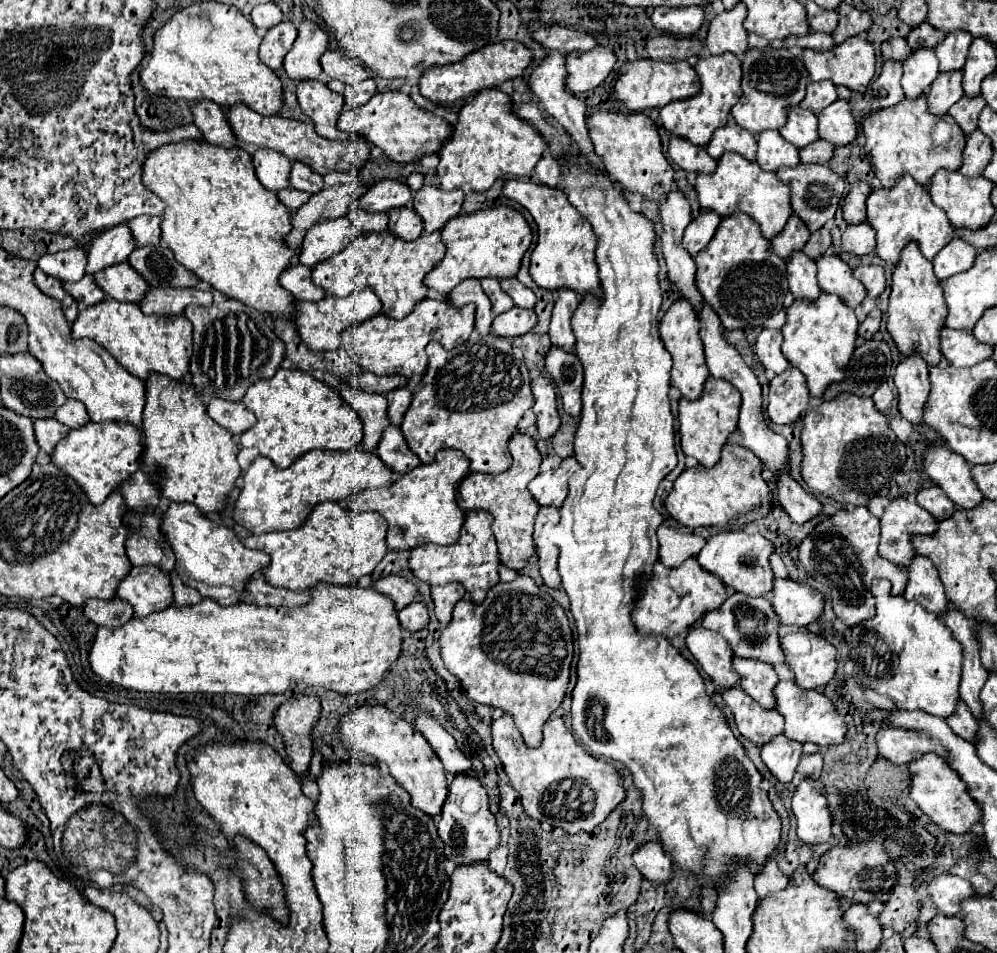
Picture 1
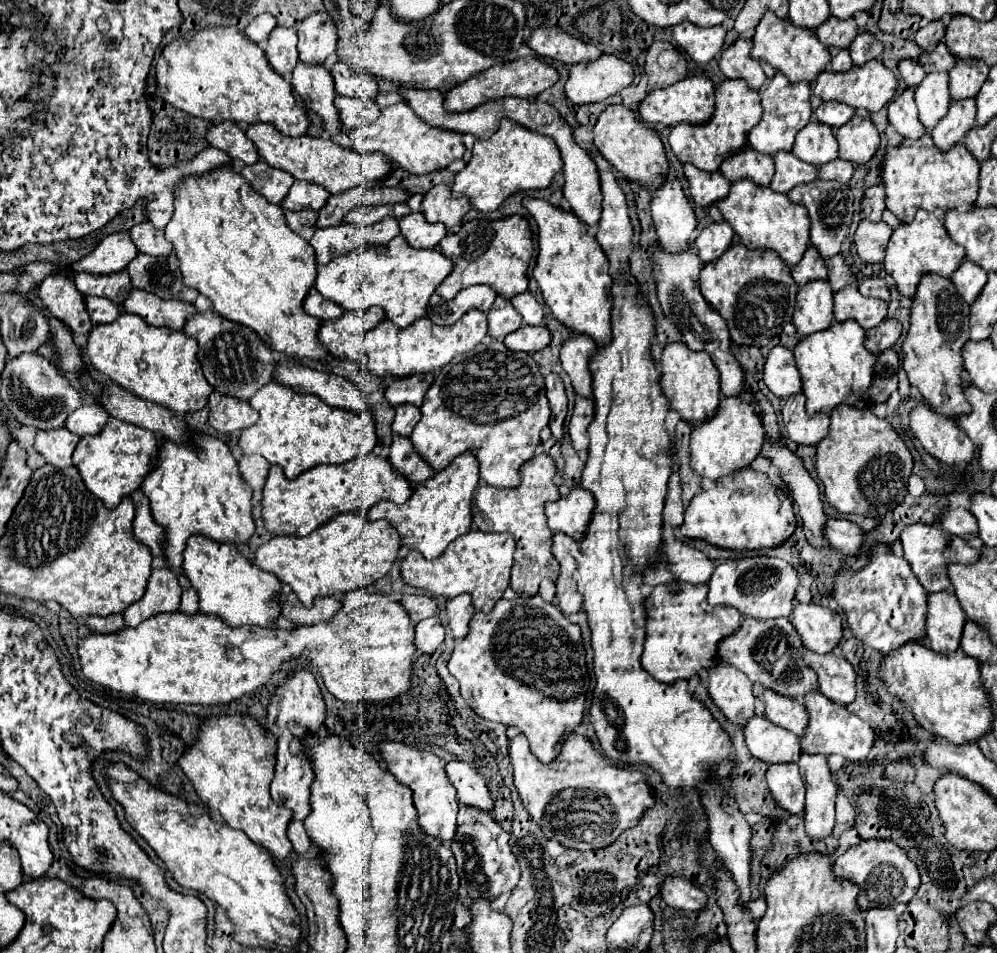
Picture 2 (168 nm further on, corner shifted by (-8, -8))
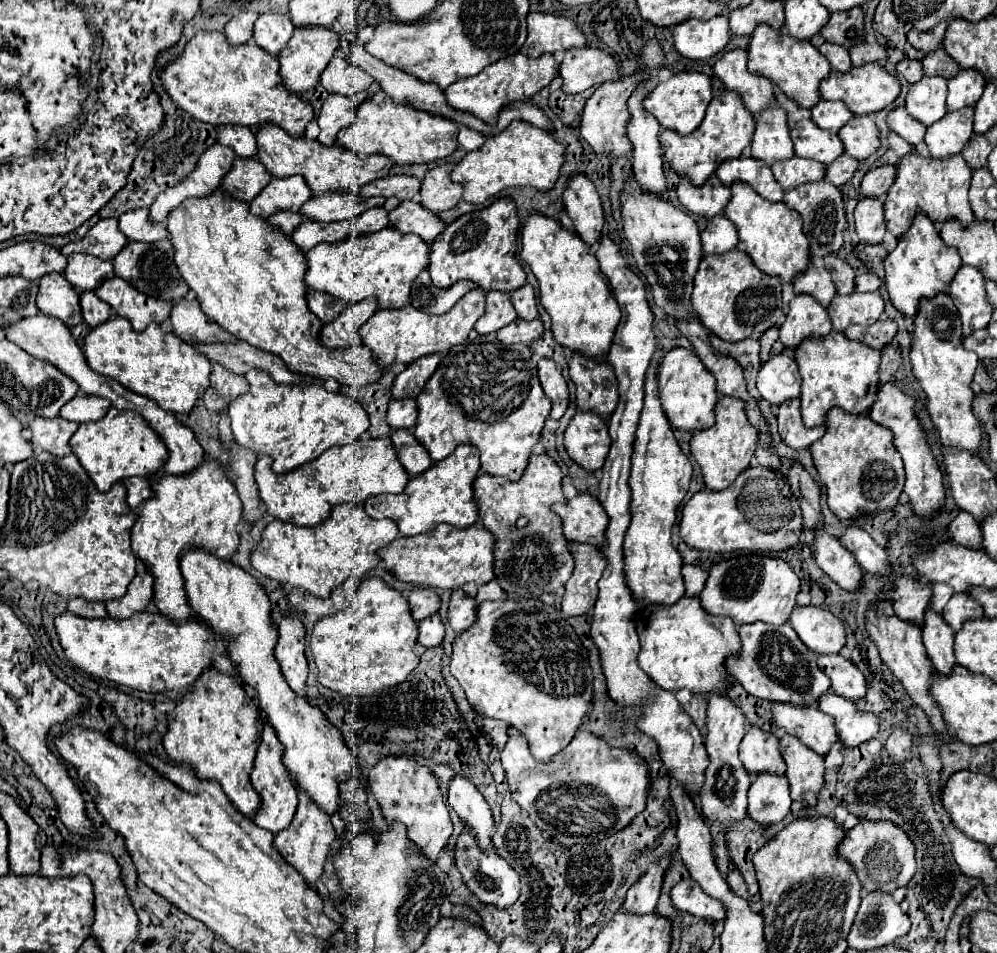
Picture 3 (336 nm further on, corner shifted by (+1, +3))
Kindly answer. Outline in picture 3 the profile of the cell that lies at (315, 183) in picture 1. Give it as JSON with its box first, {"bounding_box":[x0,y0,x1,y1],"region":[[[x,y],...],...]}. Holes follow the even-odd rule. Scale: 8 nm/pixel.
{"bounding_box":[251,176,313,218],"region":[[[287,176],[283,180],[273,178],[251,202],[251,214],[267,218],[277,210],[297,212],[311,196],[313,192],[303,184],[303,176]]]}

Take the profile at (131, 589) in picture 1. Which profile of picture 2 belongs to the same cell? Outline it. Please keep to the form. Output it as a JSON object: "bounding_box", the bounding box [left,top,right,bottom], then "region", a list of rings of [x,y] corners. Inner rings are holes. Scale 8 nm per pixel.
{"bounding_box":[122,567,182,627],"region":[[[166,567],[154,569],[148,579],[148,587],[146,587],[144,597],[140,601],[132,603],[122,613],[124,625],[136,627],[142,621],[146,621],[148,617],[178,611],[180,595],[182,595],[182,587],[178,583],[178,577],[172,571],[168,571]]]}

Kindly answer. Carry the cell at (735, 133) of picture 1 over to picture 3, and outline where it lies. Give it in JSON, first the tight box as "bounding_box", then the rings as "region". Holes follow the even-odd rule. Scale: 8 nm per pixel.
{"bounding_box":[715,156,783,202],"region":[[[753,156],[723,160],[723,164],[719,164],[715,174],[725,186],[729,186],[733,180],[741,180],[741,182],[751,184],[751,188],[767,200],[779,202],[783,198],[783,190],[775,182],[771,168],[767,168],[767,164],[759,164],[759,160],[755,160]]]}

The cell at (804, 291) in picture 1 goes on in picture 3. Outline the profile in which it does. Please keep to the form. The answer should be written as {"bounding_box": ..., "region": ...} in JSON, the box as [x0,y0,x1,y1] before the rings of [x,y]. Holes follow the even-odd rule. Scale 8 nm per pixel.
{"bounding_box":[779,294,831,346],"region":[[[797,294],[789,304],[789,314],[779,328],[779,338],[785,346],[799,346],[799,342],[811,334],[825,336],[831,332],[831,320],[827,310],[813,298]]]}

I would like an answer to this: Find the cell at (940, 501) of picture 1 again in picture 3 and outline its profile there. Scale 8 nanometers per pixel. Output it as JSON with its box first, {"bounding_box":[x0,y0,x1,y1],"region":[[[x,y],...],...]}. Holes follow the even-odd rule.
{"bounding_box":[949,510,981,548],"region":[[[959,510],[959,514],[951,520],[949,532],[953,532],[953,540],[967,548],[981,548],[981,530],[979,522],[969,514]]]}

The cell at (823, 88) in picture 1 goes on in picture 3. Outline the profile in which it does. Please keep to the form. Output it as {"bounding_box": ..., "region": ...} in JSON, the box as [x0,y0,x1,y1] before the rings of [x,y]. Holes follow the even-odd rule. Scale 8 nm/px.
{"bounding_box":[811,98,853,132],"region":[[[823,98],[815,104],[811,112],[813,112],[813,122],[829,132],[839,132],[839,128],[845,126],[847,120],[853,116],[853,112],[847,112],[847,106],[841,104],[839,100],[833,102]]]}

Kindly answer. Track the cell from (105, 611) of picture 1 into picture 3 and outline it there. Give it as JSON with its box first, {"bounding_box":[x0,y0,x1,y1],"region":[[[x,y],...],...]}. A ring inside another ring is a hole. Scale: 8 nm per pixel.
{"bounding_box":[67,598,107,618],"region":[[[73,598],[73,600],[69,600],[67,608],[73,614],[83,616],[83,618],[105,618],[107,616],[103,602],[89,602],[89,600],[83,600],[83,598]]]}

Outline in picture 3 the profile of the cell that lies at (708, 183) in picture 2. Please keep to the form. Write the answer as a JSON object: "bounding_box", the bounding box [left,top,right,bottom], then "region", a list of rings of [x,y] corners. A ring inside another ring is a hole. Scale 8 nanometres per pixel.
{"bounding_box":[677,176,731,218],"region":[[[681,176],[681,182],[677,186],[677,196],[687,210],[699,216],[711,218],[723,212],[731,192],[729,192],[729,186],[721,184],[719,178],[715,176],[701,186],[693,186],[691,180],[687,180],[687,176]]]}

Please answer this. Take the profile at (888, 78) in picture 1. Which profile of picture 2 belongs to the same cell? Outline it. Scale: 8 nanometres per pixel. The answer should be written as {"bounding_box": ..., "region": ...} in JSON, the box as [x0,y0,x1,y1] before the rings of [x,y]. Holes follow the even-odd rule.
{"bounding_box":[888,89,926,139],"region":[[[906,89],[898,99],[888,105],[888,119],[890,125],[906,139],[920,139],[926,129],[918,121],[918,109],[914,103],[914,93]]]}

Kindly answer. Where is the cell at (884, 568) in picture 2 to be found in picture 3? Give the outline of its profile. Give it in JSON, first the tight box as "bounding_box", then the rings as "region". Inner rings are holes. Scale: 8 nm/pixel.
{"bounding_box":[865,600,951,738],"region":[[[881,600],[877,606],[873,606],[873,608],[867,610],[865,626],[867,626],[869,640],[879,648],[879,654],[881,654],[883,662],[901,680],[901,684],[905,686],[907,694],[915,700],[915,704],[925,710],[925,714],[929,716],[929,720],[935,726],[935,730],[941,732],[945,738],[949,738],[951,732],[945,728],[941,712],[935,706],[933,698],[929,696],[929,684],[935,678],[935,668],[933,668],[933,664],[931,664],[931,660],[929,660],[929,656],[925,652],[925,646],[921,642],[921,626],[915,624],[915,622],[909,622],[909,620],[901,620],[895,614],[891,614],[891,616],[885,614],[885,600]]]}

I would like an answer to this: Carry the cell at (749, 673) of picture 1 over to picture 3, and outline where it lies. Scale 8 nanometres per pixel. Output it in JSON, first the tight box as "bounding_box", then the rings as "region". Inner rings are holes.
{"bounding_box":[773,704,837,756],"region":[[[773,704],[773,720],[785,734],[797,736],[803,744],[825,756],[837,742],[831,716],[817,708],[795,708],[795,704]]]}

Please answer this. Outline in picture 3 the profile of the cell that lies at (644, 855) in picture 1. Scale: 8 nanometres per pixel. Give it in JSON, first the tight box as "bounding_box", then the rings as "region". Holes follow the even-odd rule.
{"bounding_box":[669,878,725,920],"region":[[[691,878],[687,880],[681,880],[677,882],[671,892],[669,892],[669,898],[673,902],[673,906],[677,910],[683,910],[683,912],[689,912],[689,914],[695,914],[699,918],[709,918],[709,920],[723,920],[725,916],[725,910],[723,910],[723,904],[719,900],[713,900],[711,896],[707,896],[699,884]]]}

